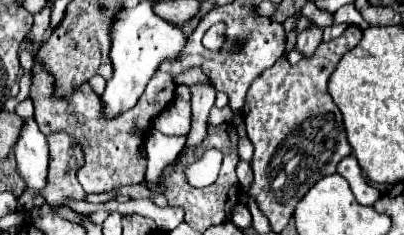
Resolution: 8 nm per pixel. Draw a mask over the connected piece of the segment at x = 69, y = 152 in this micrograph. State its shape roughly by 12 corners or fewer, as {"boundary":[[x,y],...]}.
{"boundary":[[67,133],[48,136],[50,162],[44,200],[82,200],[76,170],[80,144]]}

